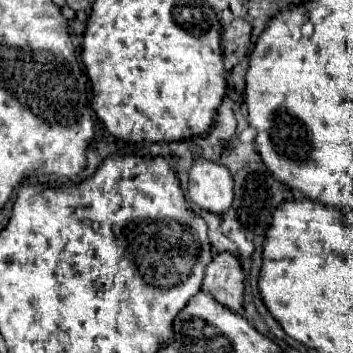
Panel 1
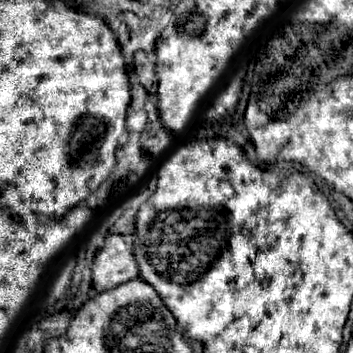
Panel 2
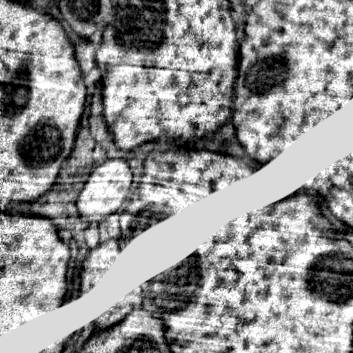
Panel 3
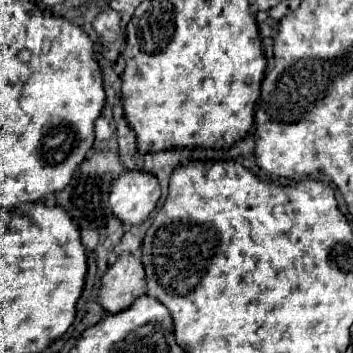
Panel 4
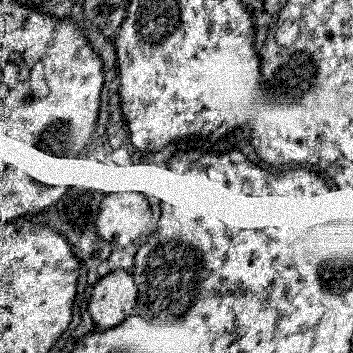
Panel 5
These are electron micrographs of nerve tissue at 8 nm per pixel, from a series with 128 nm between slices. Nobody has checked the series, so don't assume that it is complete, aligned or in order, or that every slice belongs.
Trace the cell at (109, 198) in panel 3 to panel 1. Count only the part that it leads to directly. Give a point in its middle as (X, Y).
(211, 186)

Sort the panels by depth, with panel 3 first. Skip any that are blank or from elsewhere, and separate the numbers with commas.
3, 5, 4, 1, 2

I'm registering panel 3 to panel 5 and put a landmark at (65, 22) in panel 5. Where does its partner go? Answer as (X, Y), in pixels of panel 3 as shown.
(53, 11)

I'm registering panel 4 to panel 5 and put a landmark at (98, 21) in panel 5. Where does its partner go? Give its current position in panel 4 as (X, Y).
(95, 38)

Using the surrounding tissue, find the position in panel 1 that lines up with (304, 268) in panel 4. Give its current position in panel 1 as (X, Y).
(48, 268)

